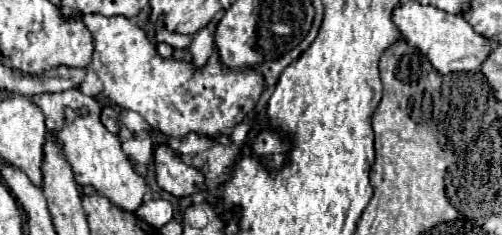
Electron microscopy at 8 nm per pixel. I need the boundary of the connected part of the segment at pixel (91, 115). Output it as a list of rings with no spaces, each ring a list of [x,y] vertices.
[[[70,89],[62,93],[42,93],[34,95],[32,101],[42,109],[46,117],[46,127],[56,133],[62,151],[72,165],[72,173],[78,185],[92,185],[100,195],[112,201],[116,207],[136,213],[144,203],[148,185],[144,177],[134,171],[132,161],[122,151],[116,135],[106,131],[100,123],[100,105],[94,97],[84,95],[80,89]]]

